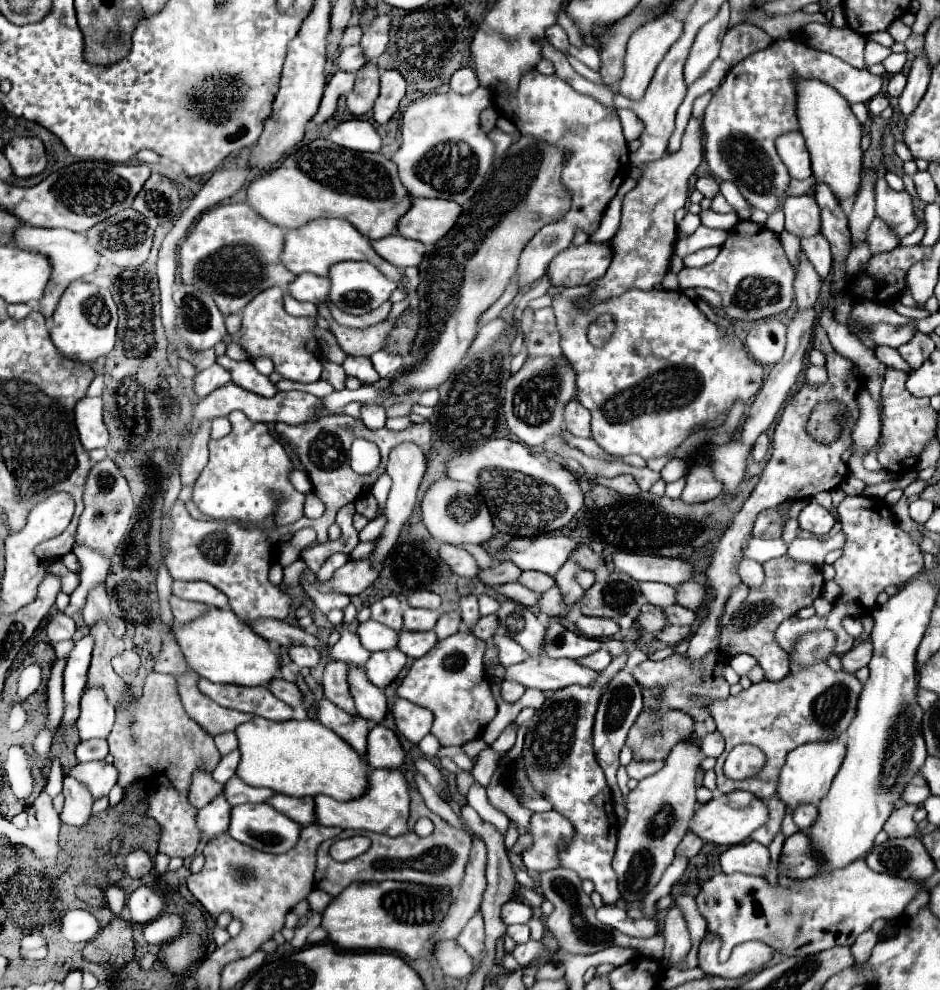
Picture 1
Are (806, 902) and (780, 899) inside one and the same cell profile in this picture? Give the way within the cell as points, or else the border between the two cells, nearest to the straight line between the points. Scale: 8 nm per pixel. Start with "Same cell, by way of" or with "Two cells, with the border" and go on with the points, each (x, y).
Same cell, by way of (793, 896)

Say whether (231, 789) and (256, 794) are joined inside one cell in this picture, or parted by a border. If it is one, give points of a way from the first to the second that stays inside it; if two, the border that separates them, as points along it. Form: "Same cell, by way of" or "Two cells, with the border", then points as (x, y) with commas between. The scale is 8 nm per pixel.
Same cell, by way of (244, 789)

